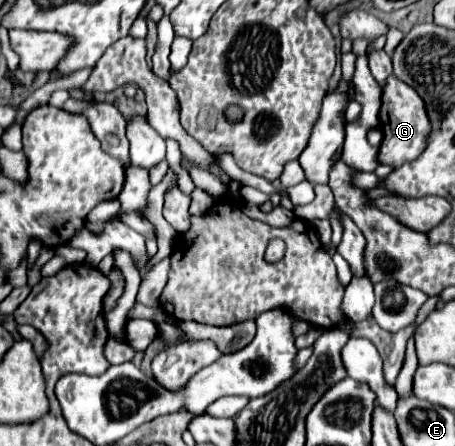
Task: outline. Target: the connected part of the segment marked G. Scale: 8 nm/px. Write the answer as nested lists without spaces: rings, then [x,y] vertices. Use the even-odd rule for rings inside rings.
[[[396,77],[386,79],[384,89],[382,89],[382,109],[380,109],[380,125],[384,131],[384,139],[380,145],[380,163],[400,167],[402,163],[414,161],[424,149],[426,149],[426,139],[430,133],[430,121],[426,117],[426,107],[424,101],[418,97],[418,93],[402,83]]]

